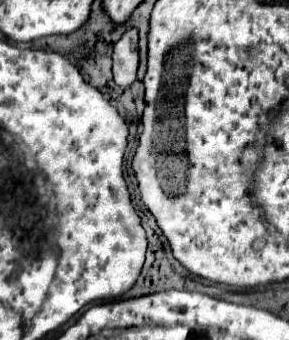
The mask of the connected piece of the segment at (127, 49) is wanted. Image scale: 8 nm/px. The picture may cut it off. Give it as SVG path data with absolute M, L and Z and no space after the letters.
M127 28L123 38L113 48L113 78L123 88L129 88L137 74L137 32L137 28Z

